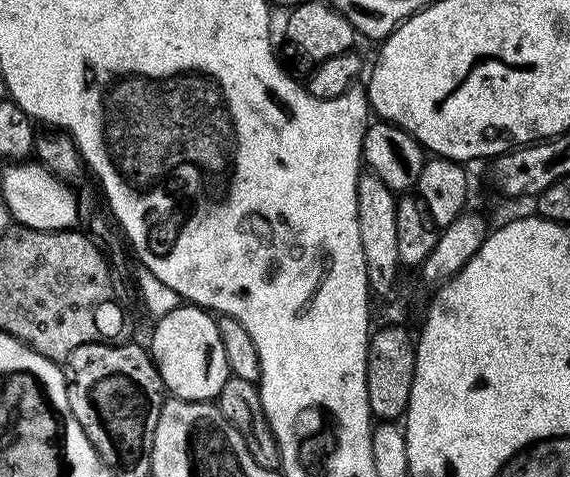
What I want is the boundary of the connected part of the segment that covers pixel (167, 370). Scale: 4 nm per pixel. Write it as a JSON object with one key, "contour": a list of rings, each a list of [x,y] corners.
{"contour":[[[180,304],[162,318],[156,319],[151,357],[161,373],[161,385],[174,398],[192,402],[216,399],[229,379],[227,352],[219,340],[217,318],[210,311],[192,304]]]}

